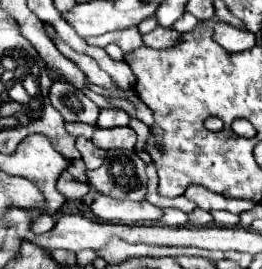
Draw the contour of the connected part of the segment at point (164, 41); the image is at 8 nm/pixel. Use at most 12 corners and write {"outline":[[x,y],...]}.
{"outline":[[157,27],[143,35],[151,49],[171,49],[177,45],[175,29]]}

